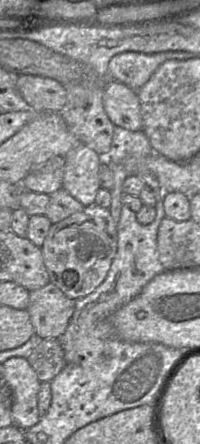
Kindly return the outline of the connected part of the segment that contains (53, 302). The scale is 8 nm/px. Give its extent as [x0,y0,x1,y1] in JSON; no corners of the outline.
[27,282,75,339]

